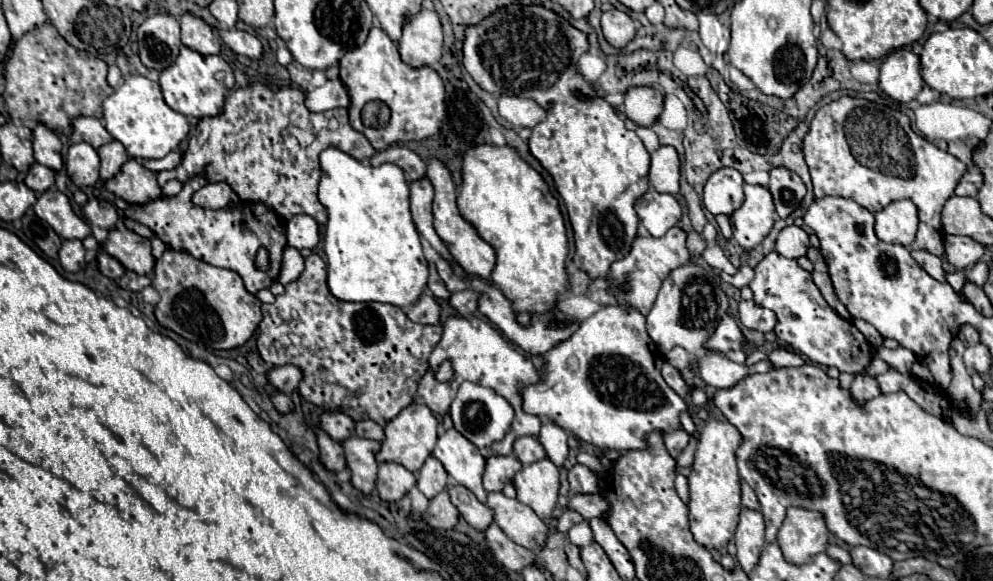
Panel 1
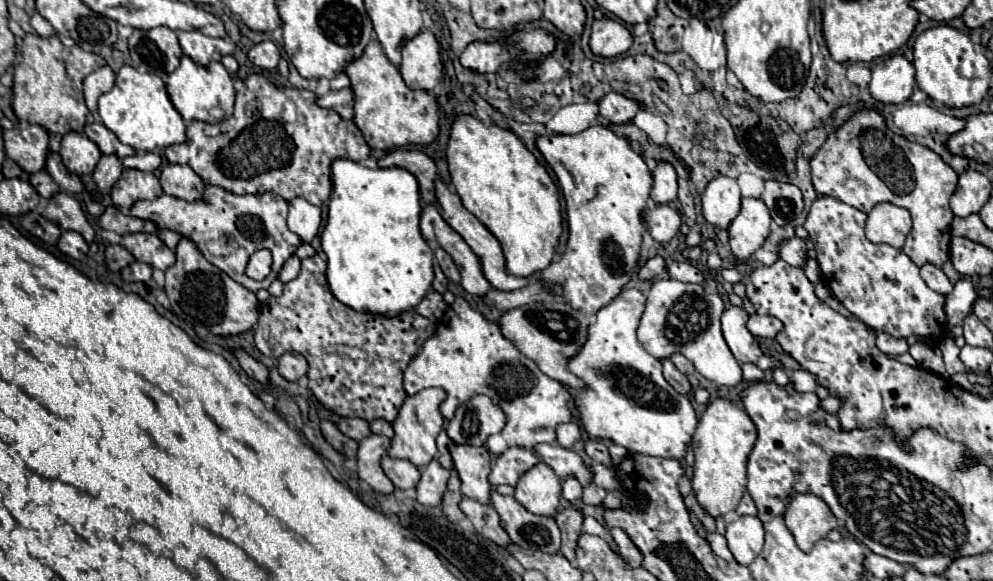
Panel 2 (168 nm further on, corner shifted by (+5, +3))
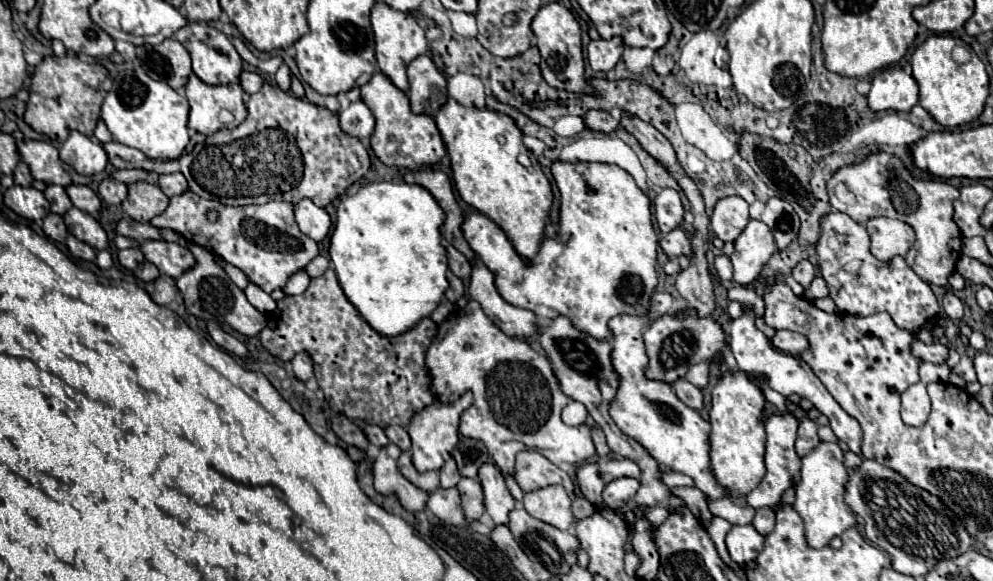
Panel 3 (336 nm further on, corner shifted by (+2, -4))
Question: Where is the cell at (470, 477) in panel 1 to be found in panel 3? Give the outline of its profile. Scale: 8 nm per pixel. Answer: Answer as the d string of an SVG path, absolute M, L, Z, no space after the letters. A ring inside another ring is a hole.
M485 464L479 470L479 482L485 494L485 508L493 522L497 526L509 524L509 512L515 508L515 498L509 494L503 474L497 470L497 466Z

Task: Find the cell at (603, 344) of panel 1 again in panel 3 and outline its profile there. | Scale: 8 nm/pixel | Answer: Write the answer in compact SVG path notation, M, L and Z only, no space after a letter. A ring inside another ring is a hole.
M655 292L651 298L651 310L649 316L645 318L633 318L627 314L615 316L609 322L609 328L613 330L613 368L617 370L621 378L621 386L617 390L617 398L611 402L609 412L613 414L615 424L621 428L623 434L629 434L631 438L637 438L653 458L661 466L667 466L675 472L687 474L695 480L695 486L709 494L711 498L723 498L729 490L721 486L711 470L709 462L709 434L711 434L711 424L701 418L701 414L689 406L685 406L677 394L671 390L669 384L665 382L649 382L645 378L645 346L641 342L641 330L643 326L657 316L667 314L675 304L675 298L669 292Z

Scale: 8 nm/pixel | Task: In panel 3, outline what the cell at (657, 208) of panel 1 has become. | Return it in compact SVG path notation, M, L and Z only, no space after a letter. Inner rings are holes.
M681 228L665 234L659 242L659 246L663 248L663 252L669 256L669 258L677 258L677 256L687 256L691 258L693 256L693 248L691 248L691 240L685 236L685 232Z

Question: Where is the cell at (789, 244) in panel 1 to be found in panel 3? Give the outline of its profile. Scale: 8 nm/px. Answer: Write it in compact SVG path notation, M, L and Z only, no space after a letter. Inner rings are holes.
M803 260L799 262L795 268L793 268L793 278L803 286L803 288L809 288L811 280L815 278L815 268L809 260Z

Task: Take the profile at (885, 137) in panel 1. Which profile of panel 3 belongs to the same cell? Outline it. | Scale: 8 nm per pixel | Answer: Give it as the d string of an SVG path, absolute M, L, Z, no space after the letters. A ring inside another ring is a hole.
M875 152L861 164L841 168L827 182L827 190L833 210L851 216L857 224L865 224L877 216L895 218L909 224L915 230L917 240L905 256L905 262L927 284L947 286L947 278L955 272L963 248L961 232L953 222L953 202L959 194L955 186L939 180L915 180L899 158L885 152Z

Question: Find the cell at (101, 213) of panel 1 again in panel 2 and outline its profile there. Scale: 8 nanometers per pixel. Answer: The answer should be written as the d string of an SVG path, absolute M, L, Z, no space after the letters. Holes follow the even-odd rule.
M106 207L104 213L98 217L98 225L106 231L114 231L118 235L126 235L126 233L136 233L136 231L144 231L144 233L156 233L158 227L150 221L142 221L136 217L126 215L124 211L120 211L118 207Z

